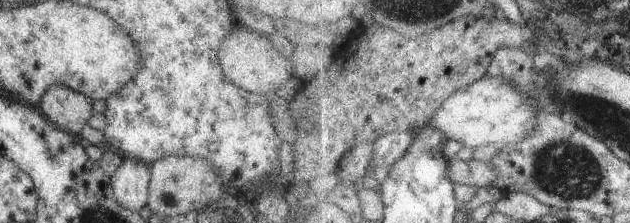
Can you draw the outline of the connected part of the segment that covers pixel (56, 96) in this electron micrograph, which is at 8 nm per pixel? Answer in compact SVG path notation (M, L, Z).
M49 85L41 95L37 109L57 126L71 135L79 136L81 127L91 117L92 100L67 85Z

